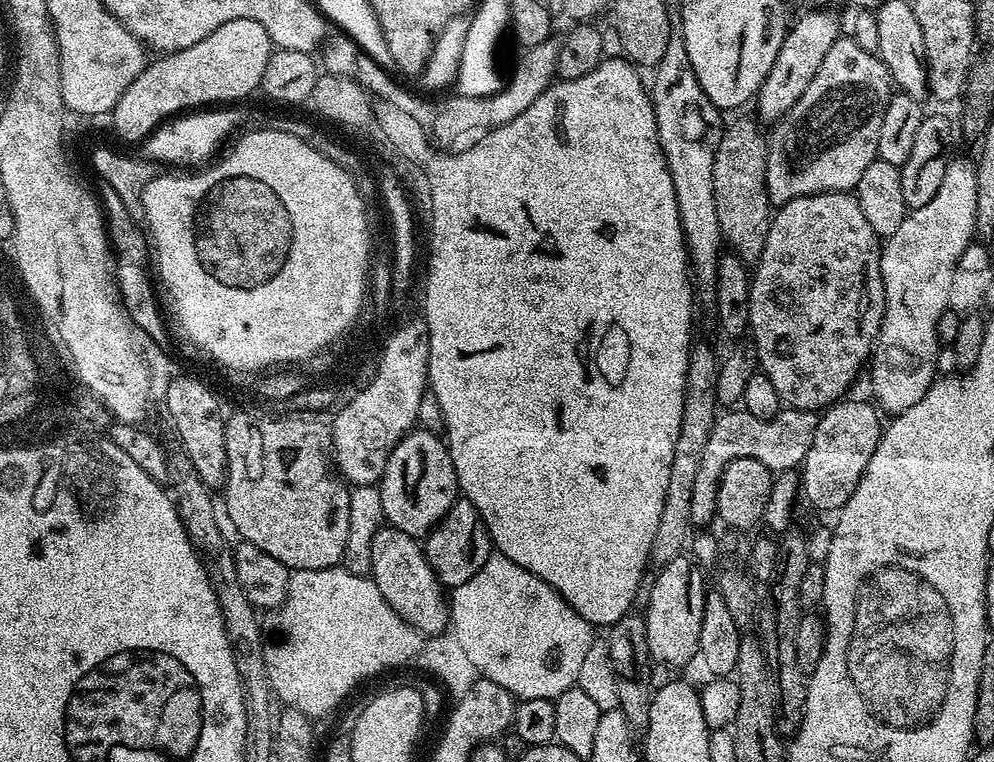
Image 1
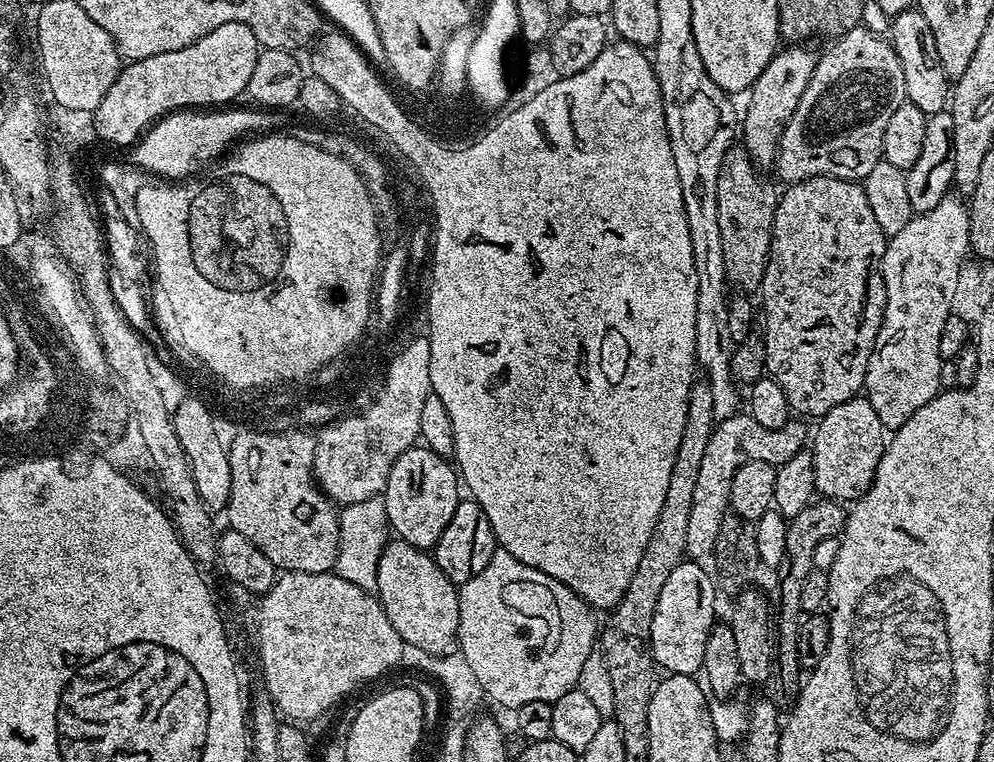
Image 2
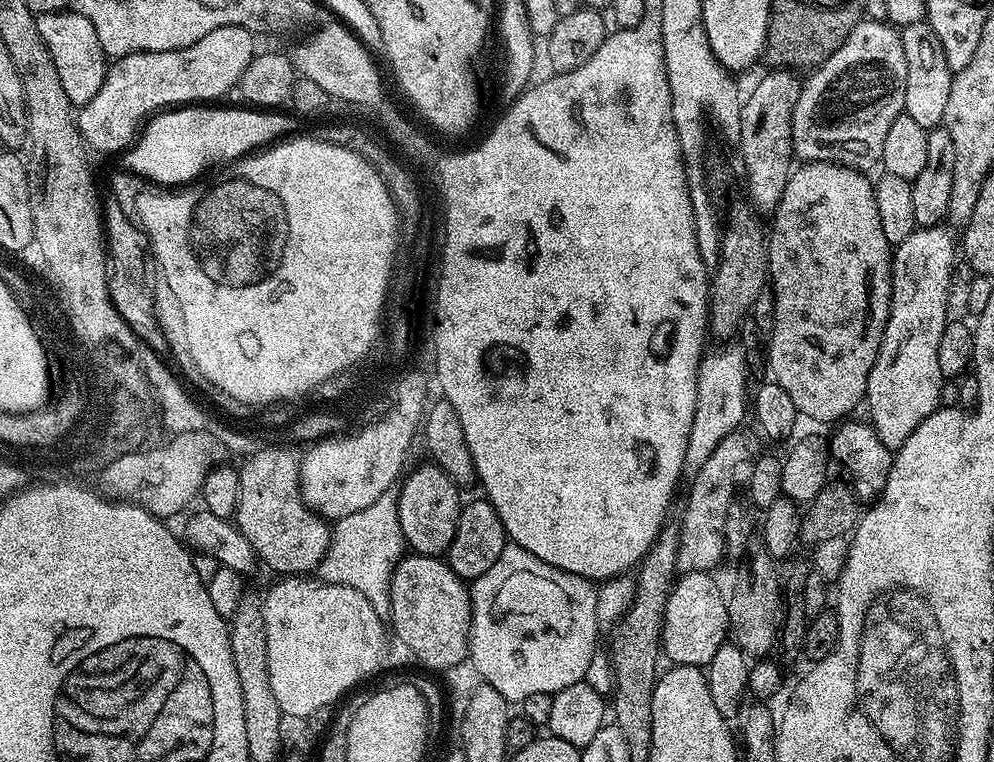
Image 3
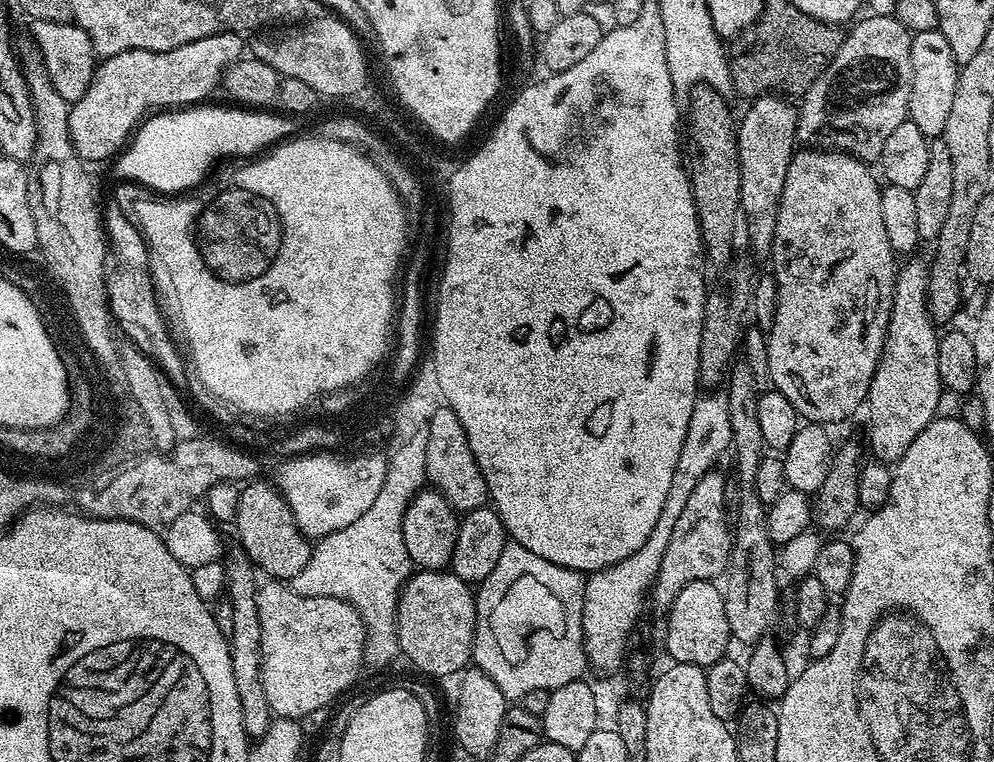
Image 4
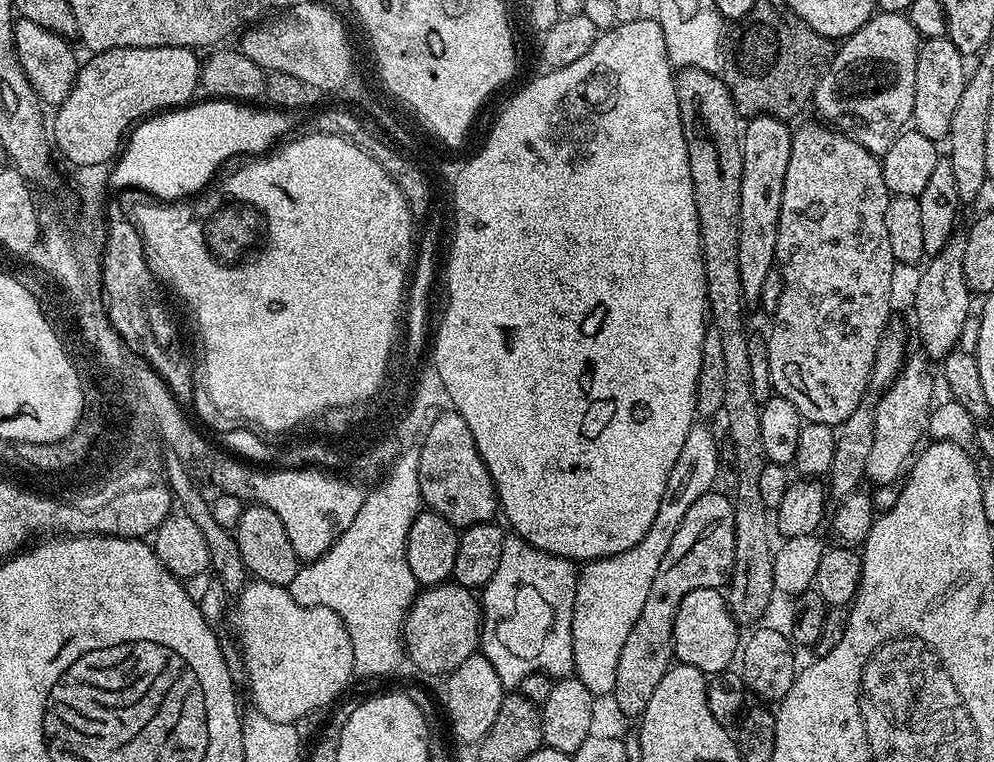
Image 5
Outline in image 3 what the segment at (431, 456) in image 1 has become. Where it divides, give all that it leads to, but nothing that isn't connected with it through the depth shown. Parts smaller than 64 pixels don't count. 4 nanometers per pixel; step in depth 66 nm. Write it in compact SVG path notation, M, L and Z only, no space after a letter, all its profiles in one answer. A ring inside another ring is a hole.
M427 462L421 468L403 477L396 496L398 522L402 526L405 545L418 556L439 556L447 553L458 526L462 499L456 491L458 485L435 462Z

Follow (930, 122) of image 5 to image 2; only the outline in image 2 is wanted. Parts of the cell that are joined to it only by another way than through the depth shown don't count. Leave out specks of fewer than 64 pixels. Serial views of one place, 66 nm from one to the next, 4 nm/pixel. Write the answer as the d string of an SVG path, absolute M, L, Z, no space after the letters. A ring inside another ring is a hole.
M913 6L902 14L891 17L890 43L896 51L898 62L902 64L907 103L918 106L918 110L922 110L927 117L945 111L950 100L950 82L938 62L938 52L934 50L934 36L930 34L930 26L927 25L926 18L922 18L919 8Z

